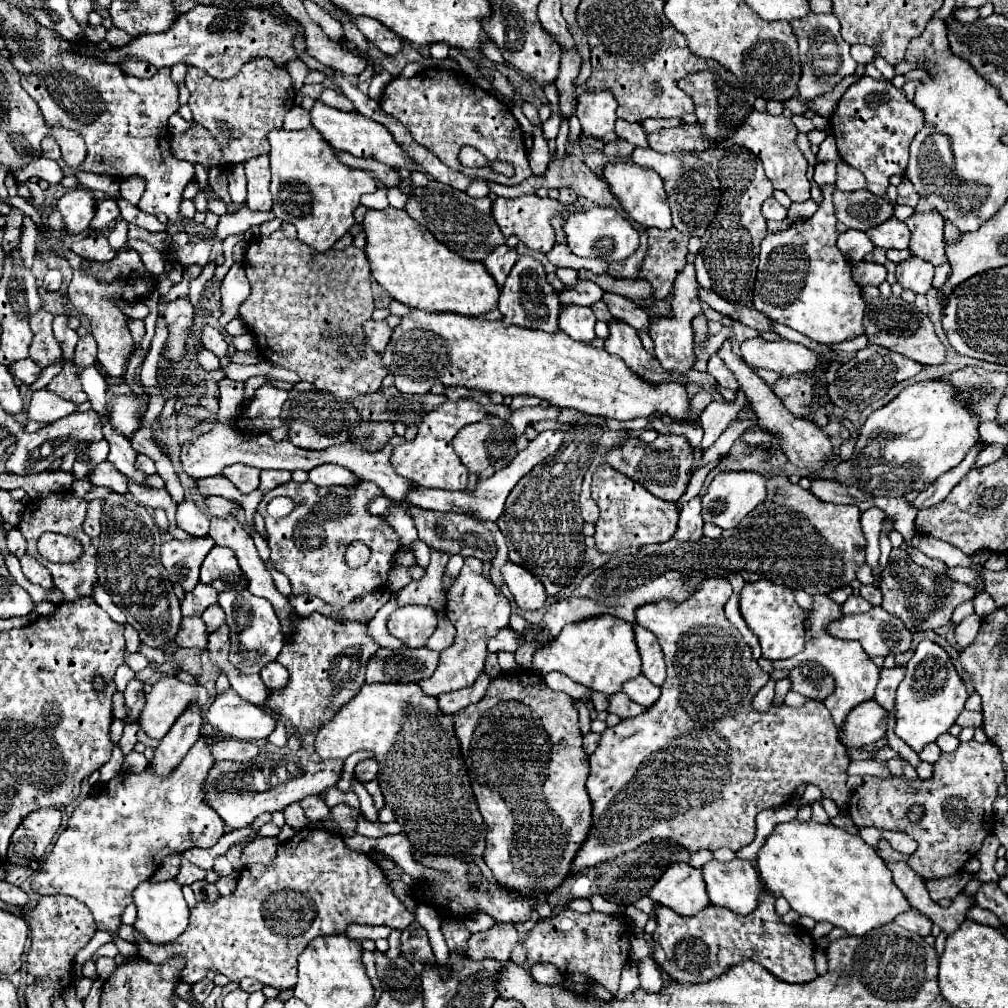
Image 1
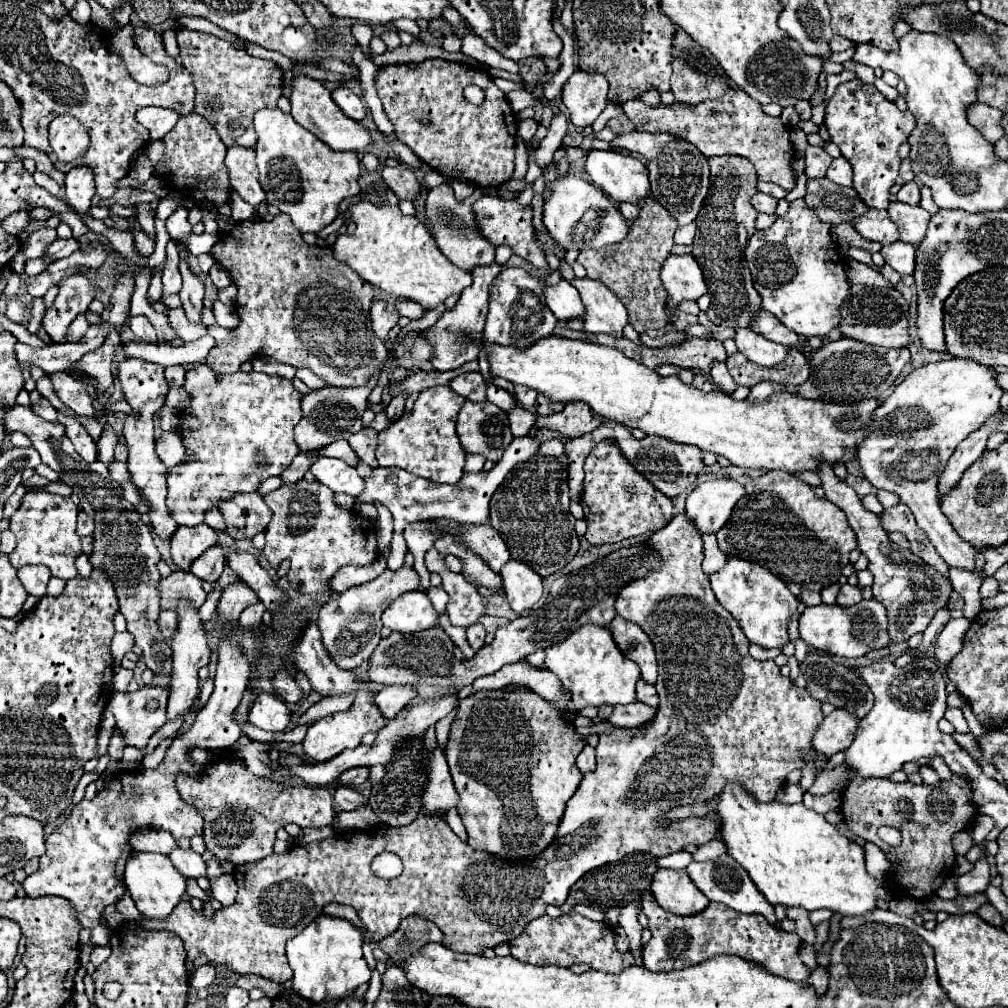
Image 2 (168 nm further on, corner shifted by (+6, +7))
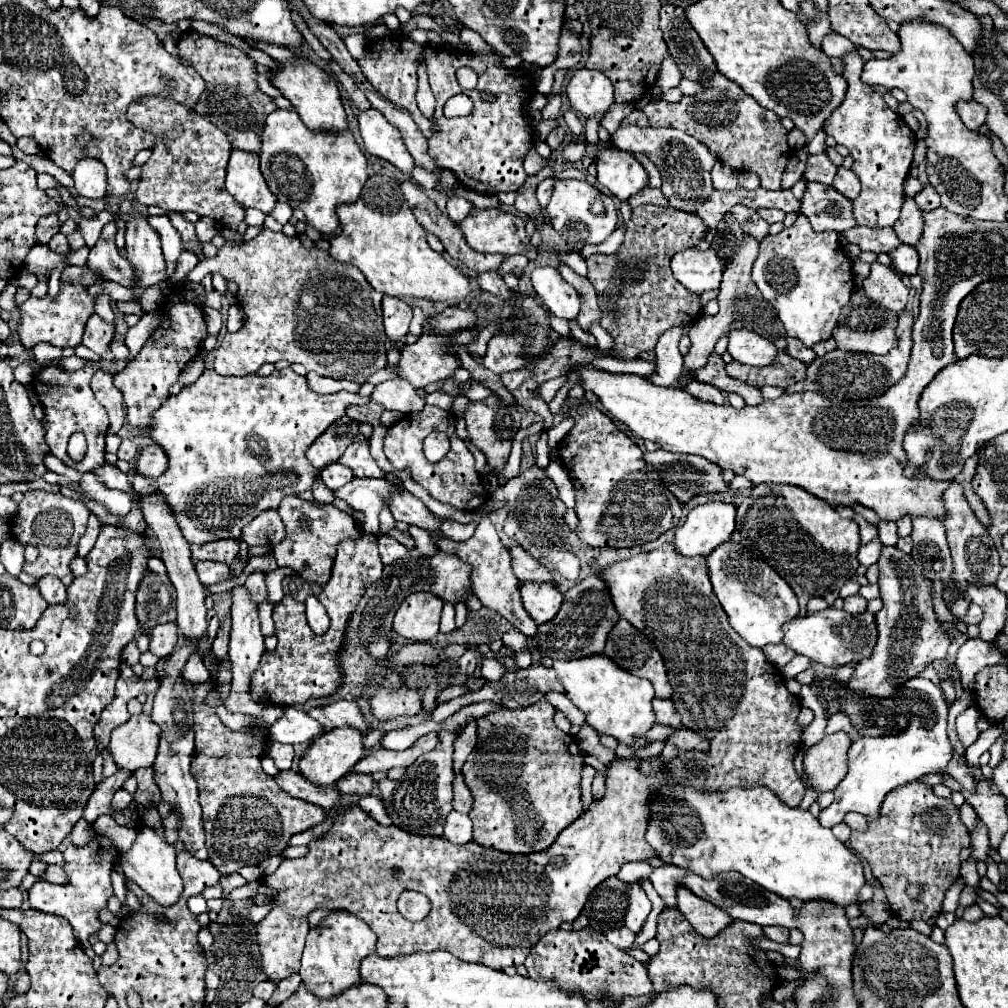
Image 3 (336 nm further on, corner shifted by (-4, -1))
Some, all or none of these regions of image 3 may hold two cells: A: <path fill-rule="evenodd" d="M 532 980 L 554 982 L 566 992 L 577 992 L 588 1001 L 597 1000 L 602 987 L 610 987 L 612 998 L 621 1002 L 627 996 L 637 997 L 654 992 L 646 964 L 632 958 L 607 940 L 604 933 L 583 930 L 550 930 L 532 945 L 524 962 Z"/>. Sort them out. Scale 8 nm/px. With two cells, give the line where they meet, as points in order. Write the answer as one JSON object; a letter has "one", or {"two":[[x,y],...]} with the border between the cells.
{"A":"one"}

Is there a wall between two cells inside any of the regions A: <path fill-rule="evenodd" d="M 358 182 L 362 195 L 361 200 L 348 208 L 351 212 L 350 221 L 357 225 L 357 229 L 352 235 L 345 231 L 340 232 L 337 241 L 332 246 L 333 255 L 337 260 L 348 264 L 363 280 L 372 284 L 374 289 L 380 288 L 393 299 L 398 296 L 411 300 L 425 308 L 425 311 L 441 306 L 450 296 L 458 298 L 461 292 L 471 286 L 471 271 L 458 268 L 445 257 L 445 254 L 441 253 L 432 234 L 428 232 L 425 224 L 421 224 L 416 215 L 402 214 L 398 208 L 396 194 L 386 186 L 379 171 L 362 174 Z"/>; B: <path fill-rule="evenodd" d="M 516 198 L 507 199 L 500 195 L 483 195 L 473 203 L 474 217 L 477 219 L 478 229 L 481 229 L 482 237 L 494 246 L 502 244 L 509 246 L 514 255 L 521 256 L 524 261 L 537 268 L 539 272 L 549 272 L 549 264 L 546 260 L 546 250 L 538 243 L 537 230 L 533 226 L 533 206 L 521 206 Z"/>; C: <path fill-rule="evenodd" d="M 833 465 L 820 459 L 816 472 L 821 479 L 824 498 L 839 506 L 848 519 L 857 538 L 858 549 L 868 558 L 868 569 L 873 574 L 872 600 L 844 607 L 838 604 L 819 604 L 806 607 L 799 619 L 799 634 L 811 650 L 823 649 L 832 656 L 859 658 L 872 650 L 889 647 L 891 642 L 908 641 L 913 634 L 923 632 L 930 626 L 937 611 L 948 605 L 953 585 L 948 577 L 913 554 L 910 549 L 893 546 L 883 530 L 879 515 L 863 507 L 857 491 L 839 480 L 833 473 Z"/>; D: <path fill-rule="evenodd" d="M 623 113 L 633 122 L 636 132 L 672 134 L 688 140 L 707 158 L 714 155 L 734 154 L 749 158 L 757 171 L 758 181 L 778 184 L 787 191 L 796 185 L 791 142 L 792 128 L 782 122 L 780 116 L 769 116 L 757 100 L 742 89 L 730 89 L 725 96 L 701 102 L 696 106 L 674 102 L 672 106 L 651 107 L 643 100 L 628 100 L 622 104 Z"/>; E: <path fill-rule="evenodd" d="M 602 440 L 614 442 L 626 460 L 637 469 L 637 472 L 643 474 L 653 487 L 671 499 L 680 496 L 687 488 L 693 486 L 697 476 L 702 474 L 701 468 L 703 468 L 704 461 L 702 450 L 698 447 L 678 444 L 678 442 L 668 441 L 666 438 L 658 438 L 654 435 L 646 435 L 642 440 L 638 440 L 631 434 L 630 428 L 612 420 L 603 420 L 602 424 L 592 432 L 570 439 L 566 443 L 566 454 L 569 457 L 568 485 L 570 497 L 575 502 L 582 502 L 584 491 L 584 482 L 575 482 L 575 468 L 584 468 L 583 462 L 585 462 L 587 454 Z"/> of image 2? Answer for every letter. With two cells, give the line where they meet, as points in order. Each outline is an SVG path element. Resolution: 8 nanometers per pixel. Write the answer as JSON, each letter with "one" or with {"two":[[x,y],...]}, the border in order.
{"A":"one","B":"one","C":{"two":[[873,599],[876,599],[885,608],[887,631],[890,640]]},"D":"one","E":"one"}

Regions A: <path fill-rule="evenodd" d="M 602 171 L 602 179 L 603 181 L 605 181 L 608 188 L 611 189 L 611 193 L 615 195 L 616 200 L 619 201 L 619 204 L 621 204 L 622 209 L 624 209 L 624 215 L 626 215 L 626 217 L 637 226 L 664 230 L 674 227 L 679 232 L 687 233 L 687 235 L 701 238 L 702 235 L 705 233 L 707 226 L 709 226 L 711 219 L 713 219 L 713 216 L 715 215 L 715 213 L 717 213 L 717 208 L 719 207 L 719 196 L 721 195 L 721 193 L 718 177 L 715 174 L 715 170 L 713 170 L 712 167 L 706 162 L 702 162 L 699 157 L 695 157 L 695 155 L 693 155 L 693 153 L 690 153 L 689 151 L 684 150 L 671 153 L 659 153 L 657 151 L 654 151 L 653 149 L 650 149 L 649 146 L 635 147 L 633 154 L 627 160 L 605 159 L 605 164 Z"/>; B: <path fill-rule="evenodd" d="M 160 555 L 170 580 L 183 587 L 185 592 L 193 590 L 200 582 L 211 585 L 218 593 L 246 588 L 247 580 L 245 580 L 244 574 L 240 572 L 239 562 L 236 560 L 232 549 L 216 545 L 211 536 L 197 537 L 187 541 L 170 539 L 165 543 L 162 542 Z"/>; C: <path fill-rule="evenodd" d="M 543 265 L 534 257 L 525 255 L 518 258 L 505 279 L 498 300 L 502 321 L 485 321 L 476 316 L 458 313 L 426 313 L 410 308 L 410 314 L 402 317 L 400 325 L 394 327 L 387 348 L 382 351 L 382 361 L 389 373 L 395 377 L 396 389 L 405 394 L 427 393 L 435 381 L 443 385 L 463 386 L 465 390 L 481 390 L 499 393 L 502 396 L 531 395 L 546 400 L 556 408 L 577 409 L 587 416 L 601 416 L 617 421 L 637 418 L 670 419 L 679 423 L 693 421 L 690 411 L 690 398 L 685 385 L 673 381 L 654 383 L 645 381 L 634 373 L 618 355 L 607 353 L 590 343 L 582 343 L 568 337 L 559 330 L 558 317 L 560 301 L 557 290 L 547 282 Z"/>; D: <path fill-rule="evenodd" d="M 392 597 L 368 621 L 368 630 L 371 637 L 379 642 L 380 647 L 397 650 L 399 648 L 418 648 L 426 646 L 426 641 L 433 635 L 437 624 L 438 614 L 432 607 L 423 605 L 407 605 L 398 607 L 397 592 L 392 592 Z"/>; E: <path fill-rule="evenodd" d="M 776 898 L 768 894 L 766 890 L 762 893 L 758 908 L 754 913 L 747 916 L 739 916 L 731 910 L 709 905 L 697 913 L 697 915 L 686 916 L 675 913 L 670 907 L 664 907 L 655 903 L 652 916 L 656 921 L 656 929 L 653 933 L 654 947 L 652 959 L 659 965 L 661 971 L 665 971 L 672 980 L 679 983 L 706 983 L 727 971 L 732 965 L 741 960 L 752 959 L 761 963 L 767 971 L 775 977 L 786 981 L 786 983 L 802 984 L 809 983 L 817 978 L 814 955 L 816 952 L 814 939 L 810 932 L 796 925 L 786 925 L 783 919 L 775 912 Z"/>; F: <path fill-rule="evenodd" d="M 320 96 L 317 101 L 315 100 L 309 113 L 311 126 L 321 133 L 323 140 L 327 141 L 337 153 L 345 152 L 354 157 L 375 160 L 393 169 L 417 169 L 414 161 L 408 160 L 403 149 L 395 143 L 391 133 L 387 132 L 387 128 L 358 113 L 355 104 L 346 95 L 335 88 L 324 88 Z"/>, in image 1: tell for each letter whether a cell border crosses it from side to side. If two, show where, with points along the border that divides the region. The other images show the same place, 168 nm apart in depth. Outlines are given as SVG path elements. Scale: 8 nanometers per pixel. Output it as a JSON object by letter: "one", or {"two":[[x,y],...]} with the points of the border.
{"A":{"two":[[629,158],[645,167],[652,168],[662,181],[673,226]]},"B":{"two":[[216,545],[204,557],[200,565],[198,576],[200,581]]},"C":{"two":[[502,321],[506,325],[516,324],[519,327],[536,328],[552,333],[559,331]]},"D":{"two":[[398,608],[388,617],[385,623],[387,629],[404,646]]},"E":"one","F":{"two":[[318,100],[320,99],[344,111],[356,112]]}}

